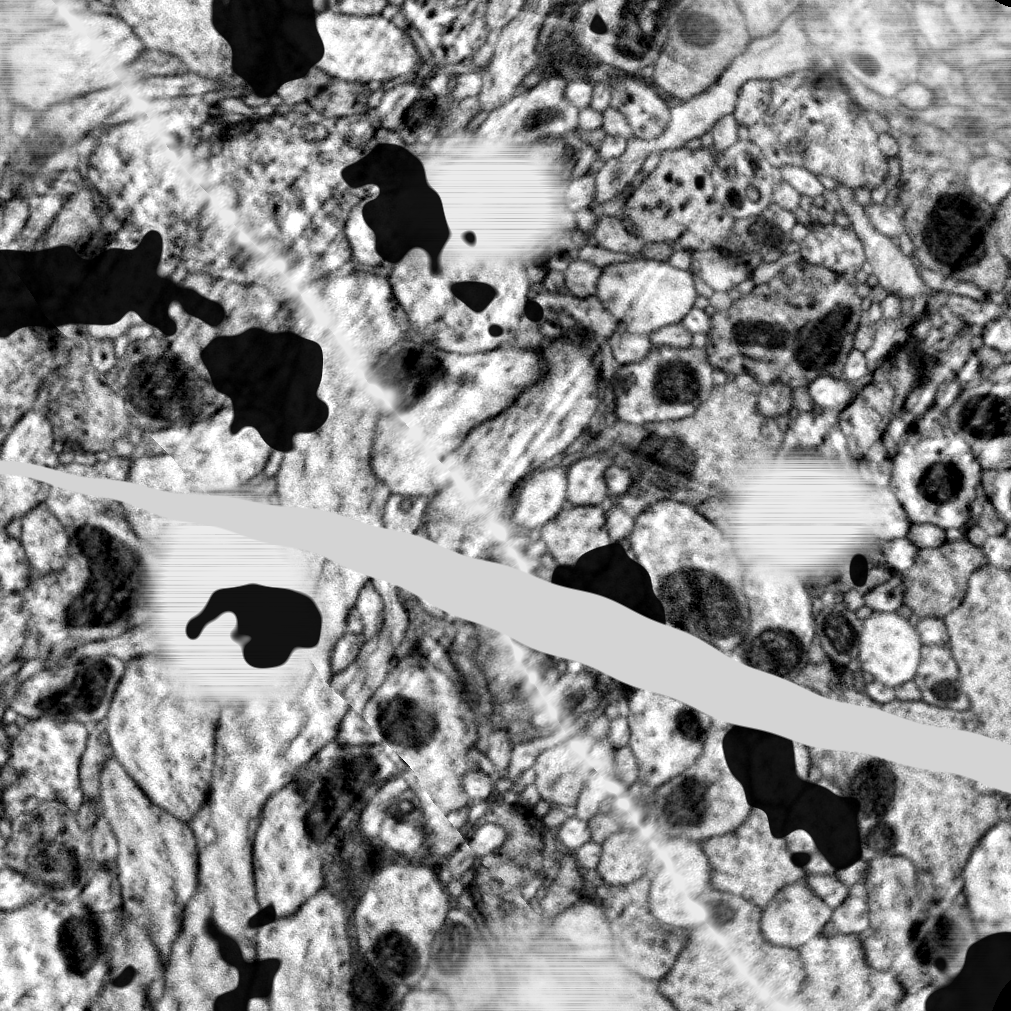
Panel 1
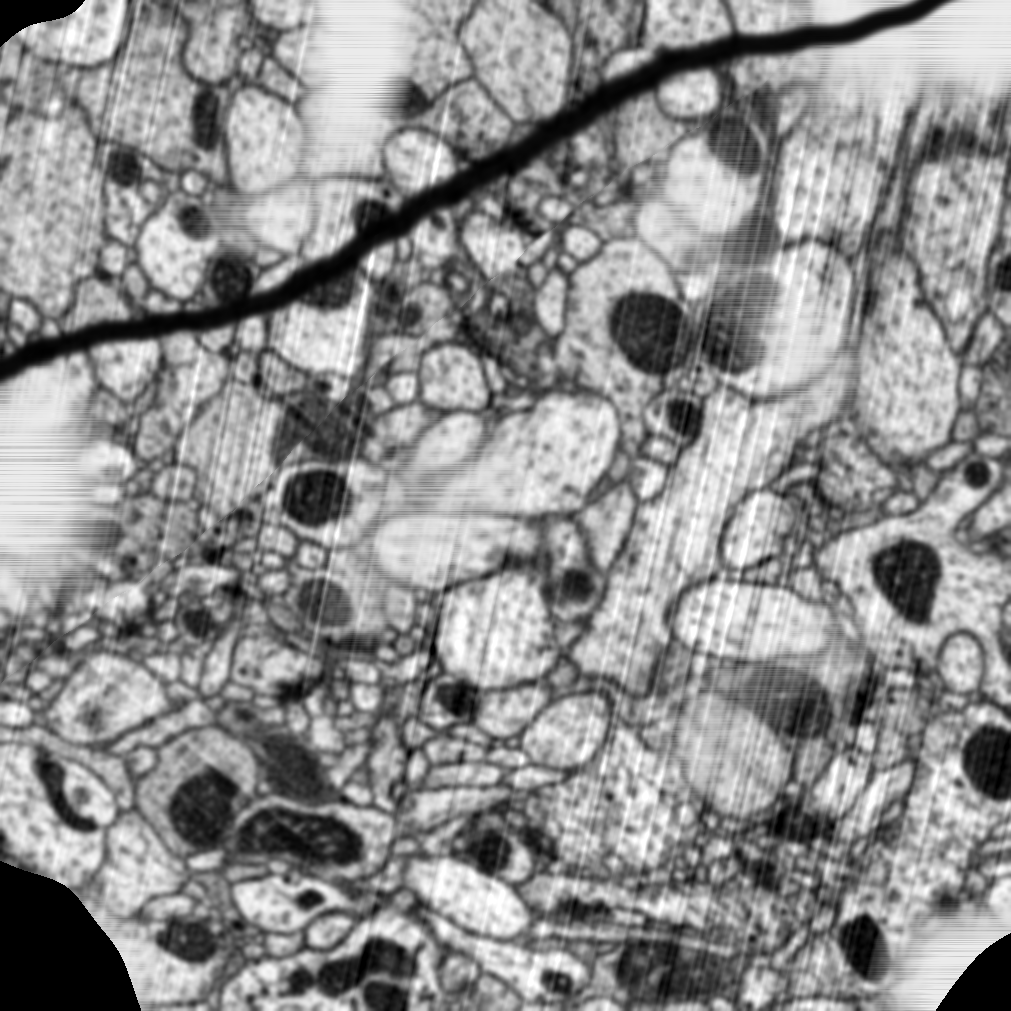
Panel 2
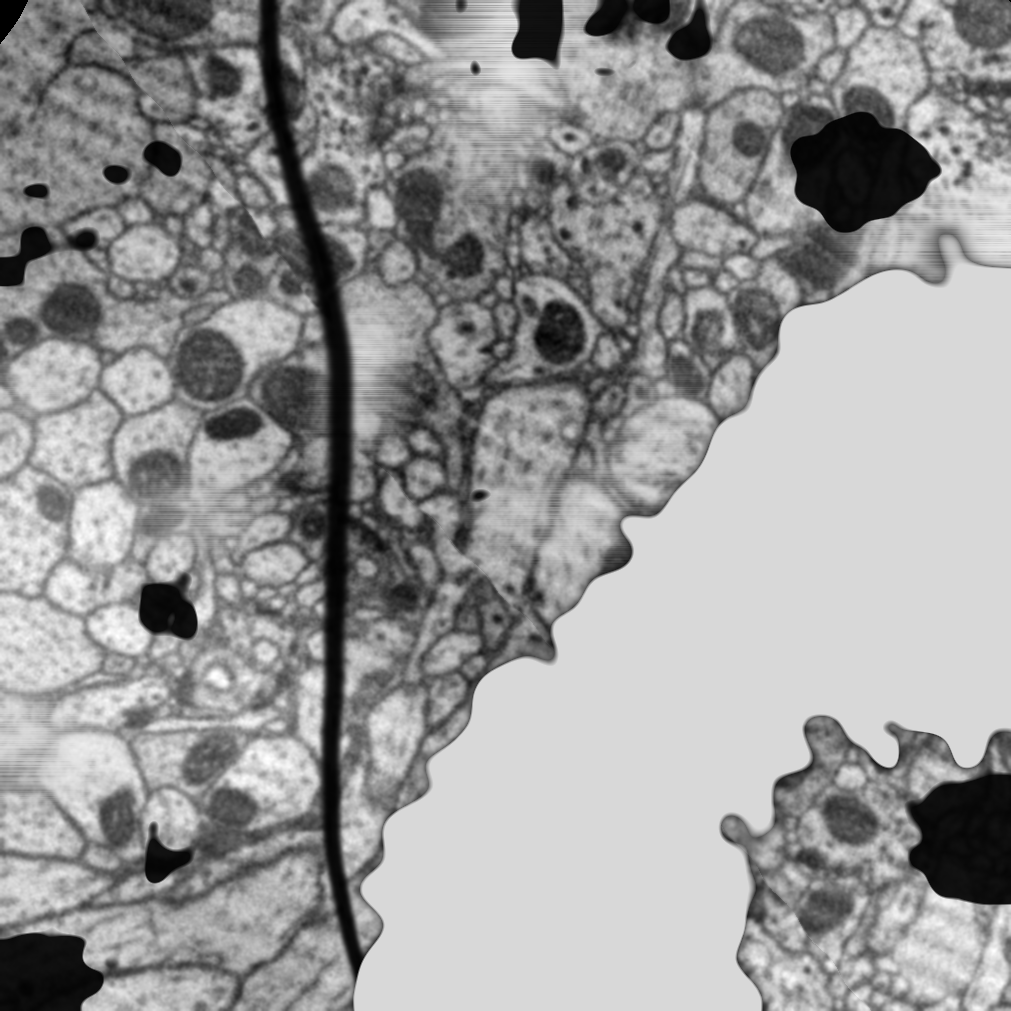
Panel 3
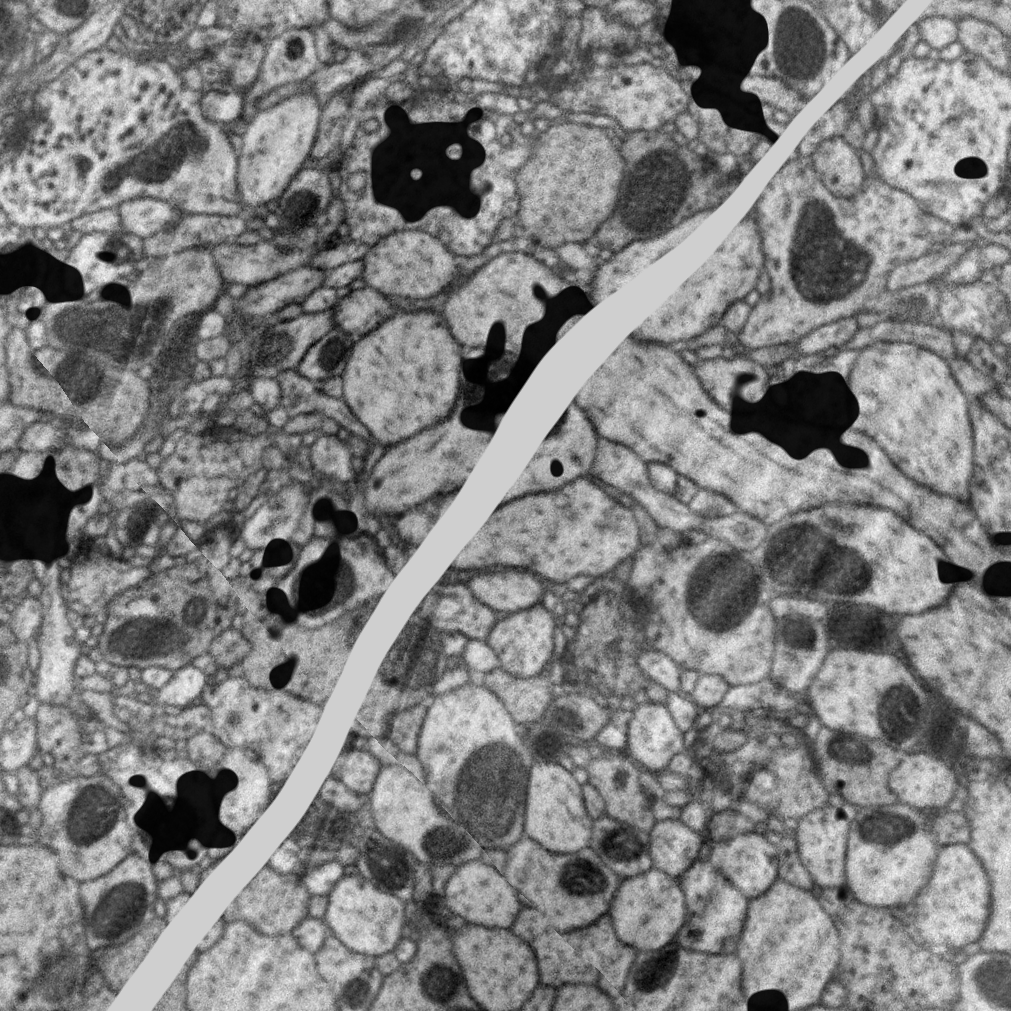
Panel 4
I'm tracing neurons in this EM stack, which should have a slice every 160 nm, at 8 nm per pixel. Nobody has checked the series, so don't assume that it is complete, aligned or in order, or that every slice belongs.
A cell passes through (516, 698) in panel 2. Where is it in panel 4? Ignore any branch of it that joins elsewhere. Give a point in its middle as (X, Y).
(360, 313)

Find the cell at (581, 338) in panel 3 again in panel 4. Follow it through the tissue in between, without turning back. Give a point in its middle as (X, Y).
(273, 525)

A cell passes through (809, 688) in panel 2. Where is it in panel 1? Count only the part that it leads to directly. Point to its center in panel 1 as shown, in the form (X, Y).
(150, 389)

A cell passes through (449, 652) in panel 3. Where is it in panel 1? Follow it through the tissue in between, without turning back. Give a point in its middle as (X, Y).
(371, 605)

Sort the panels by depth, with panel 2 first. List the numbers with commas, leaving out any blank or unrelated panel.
2, 4, 1, 3

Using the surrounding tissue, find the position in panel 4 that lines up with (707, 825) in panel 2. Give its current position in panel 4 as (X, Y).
(508, 124)

